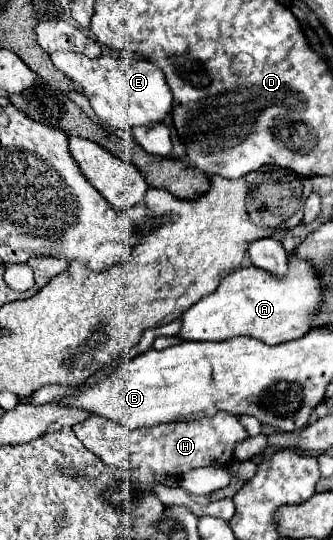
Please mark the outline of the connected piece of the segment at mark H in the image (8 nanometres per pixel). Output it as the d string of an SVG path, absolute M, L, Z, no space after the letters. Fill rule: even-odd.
M93 414L85 418L83 424L75 424L73 432L89 452L101 458L103 464L115 466L119 470L151 468L155 476L183 476L185 472L199 466L229 466L235 460L235 444L249 438L245 426L235 416L221 414L195 422L165 422L137 430L129 430L117 422Z

